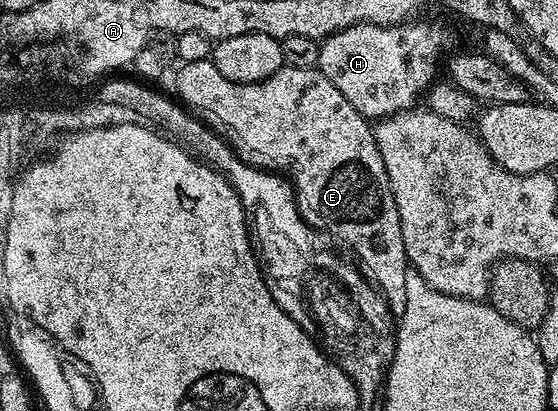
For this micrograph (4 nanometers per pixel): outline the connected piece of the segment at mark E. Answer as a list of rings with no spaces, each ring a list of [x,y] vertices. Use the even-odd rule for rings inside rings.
[[[210,58],[196,60],[195,62],[183,62],[177,68],[179,70],[174,74],[175,92],[173,91],[177,101],[193,111],[219,138],[223,138],[234,149],[234,153],[248,165],[257,166],[259,170],[269,170],[285,176],[290,185],[294,187],[294,197],[298,200],[298,210],[302,213],[306,225],[315,231],[327,230],[332,237],[339,238],[346,246],[351,246],[354,249],[355,256],[362,261],[360,266],[365,277],[373,283],[378,293],[385,298],[387,310],[390,311],[391,315],[400,316],[404,312],[404,304],[406,303],[404,280],[408,280],[408,263],[404,252],[404,236],[400,228],[400,212],[396,208],[392,188],[388,184],[388,172],[384,168],[380,148],[376,148],[374,127],[359,110],[352,108],[352,104],[348,104],[348,100],[344,100],[344,92],[340,92],[340,88],[336,88],[336,84],[332,84],[332,80],[328,80],[328,76],[324,76],[322,71],[317,68],[312,70],[292,68],[283,64],[272,76],[268,76],[268,80],[260,80],[256,84],[236,84],[232,80],[228,80],[228,76],[222,75],[220,68],[216,68],[216,64]]]

